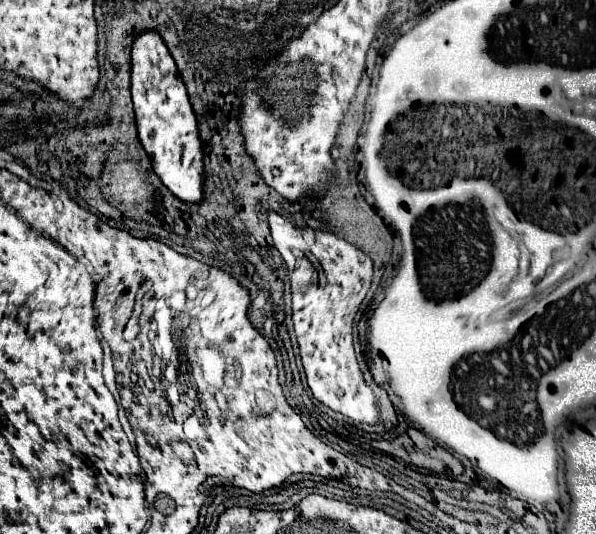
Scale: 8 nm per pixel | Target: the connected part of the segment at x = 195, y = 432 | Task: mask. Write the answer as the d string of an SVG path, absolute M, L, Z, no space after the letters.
M200 402L196 404L196 410L193 411L192 415L188 417L183 425L183 430L185 433L185 438L181 438L181 440L185 440L191 446L191 442L189 440L193 440L193 442L197 442L197 440L201 440L203 442L203 428L201 428L201 422L199 422L199 416L203 414L203 407L200 408Z

